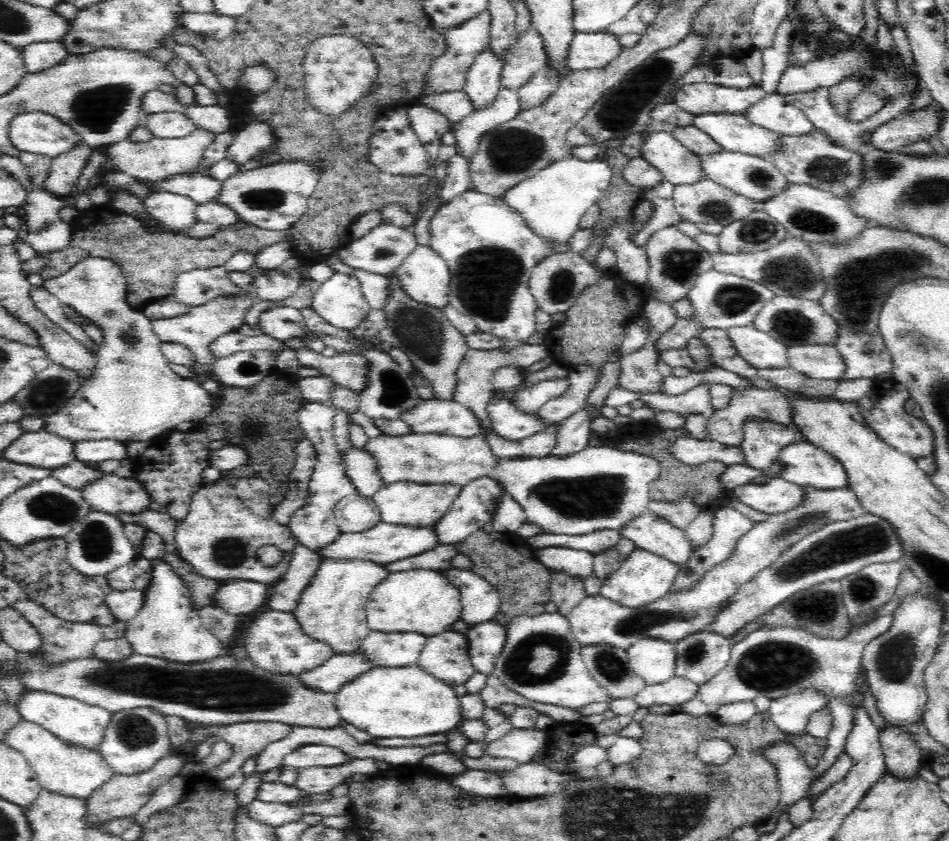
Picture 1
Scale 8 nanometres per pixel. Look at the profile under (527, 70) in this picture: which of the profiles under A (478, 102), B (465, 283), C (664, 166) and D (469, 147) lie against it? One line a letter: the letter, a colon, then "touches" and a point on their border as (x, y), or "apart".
A: touches (500, 76)
B: apart
C: apart
D: touches (509, 88)

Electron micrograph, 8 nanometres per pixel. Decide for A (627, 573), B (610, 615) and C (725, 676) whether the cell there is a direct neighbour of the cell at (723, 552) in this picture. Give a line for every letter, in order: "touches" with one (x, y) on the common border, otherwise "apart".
A: touches (674, 578)
B: touches (717, 565)
C: apart

